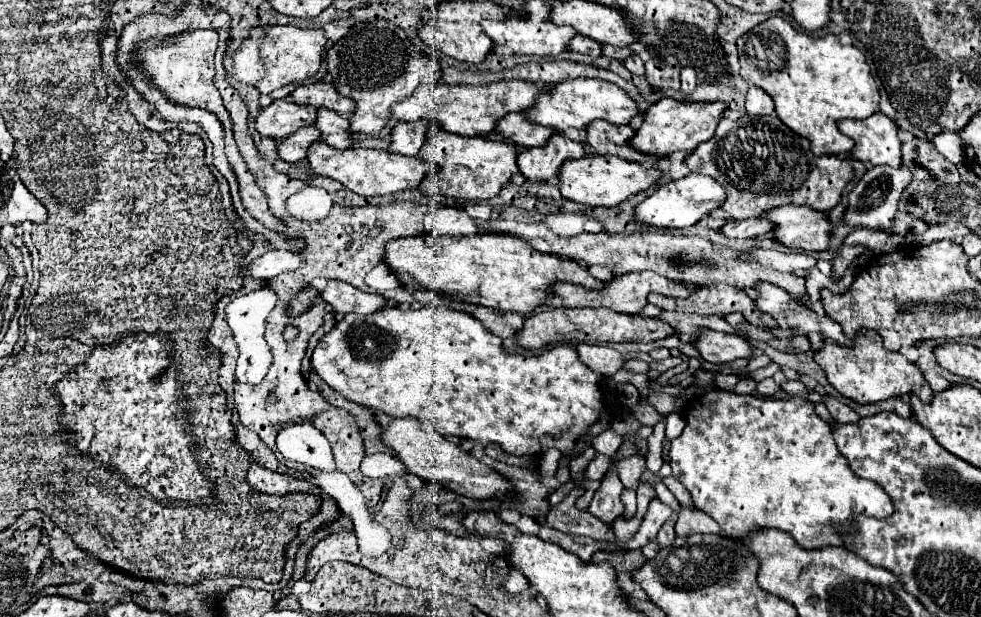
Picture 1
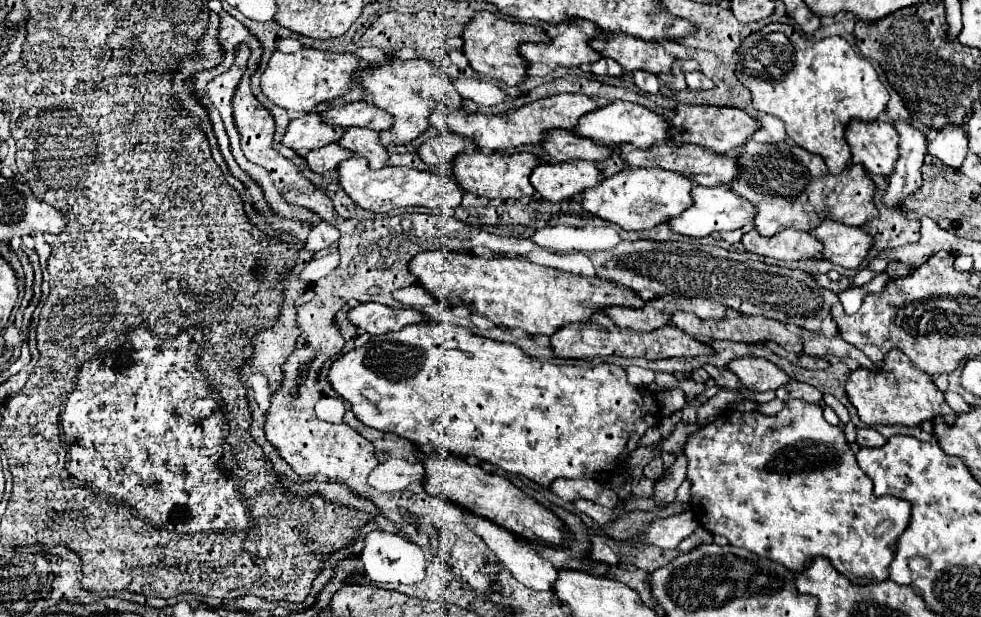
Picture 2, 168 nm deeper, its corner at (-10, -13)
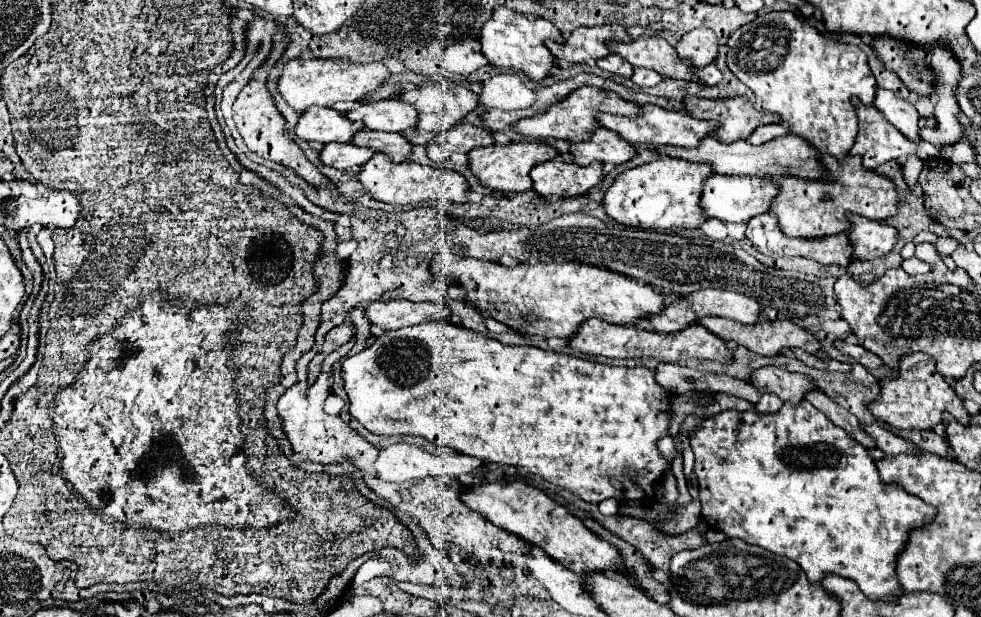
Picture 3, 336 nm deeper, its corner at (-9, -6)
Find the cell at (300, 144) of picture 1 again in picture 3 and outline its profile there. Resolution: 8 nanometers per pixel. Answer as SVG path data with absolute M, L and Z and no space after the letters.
M329 143L321 151L321 161L325 165L331 165L335 169L351 169L351 167L361 167L375 155L373 149L357 147L353 143L341 145L341 143Z

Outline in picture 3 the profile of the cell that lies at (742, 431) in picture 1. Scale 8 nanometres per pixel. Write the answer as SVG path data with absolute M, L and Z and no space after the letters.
M803 401L797 407L785 403L773 415L759 415L759 421L753 423L749 431L745 429L745 421L743 421L739 411L721 411L717 415L705 419L699 425L699 429L691 437L691 447L693 447L693 453L695 453L695 473L697 473L697 479L699 479L701 517L705 519L705 523L709 527L713 527L717 531L723 531L727 537L743 539L743 541L747 541L751 545L759 545L759 547L763 547L771 553L785 555L785 557L793 559L807 573L809 583L819 583L825 575L835 573L835 575L841 575L845 579L853 579L859 585L859 589L867 595L867 599L895 599L895 595L903 595L903 587L897 579L897 555L905 549L909 533L913 529L921 529L927 523L931 523L931 519L935 519L937 511L935 511L935 507L931 507L931 505L923 503L921 499L913 497L911 493L907 493L897 483L883 483L881 477L879 477L877 465L871 459L871 455L867 453L867 449L863 445L859 445L855 439L851 439L851 435L847 431L837 427L833 421L829 421L809 401Z

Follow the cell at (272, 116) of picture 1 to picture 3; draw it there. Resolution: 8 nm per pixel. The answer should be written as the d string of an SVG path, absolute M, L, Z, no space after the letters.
M311 107L301 115L295 133L305 141L327 145L331 141L351 143L353 135L361 129L365 129L363 123L351 121L331 107Z

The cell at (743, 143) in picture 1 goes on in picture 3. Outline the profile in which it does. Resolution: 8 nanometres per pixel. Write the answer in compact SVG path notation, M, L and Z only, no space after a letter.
M821 155L821 161L835 177L833 183L807 181L799 177L781 177L779 181L779 195L771 205L771 213L779 217L779 227L787 237L825 237L849 231L849 213L873 221L885 221L897 215L897 205L901 197L889 177L865 169L859 157L845 157L839 161L831 155Z

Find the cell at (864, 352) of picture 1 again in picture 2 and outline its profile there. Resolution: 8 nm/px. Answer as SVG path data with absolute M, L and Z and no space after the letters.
M892 348L886 354L882 368L876 372L868 368L852 370L848 374L846 394L854 404L854 408L858 410L860 420L868 426L874 426L874 424L918 426L924 420L932 420L940 412L948 424L953 424L957 418L957 414L944 403L944 394L934 386L932 378L926 372L920 372L918 368L914 368L912 362L904 356L904 352L896 348Z

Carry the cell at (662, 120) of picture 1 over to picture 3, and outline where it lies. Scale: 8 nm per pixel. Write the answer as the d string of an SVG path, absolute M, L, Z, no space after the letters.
M731 97L731 99L685 99L685 109L697 119L715 119L721 123L715 137L723 143L733 143L739 139L749 139L751 131L759 125L783 123L779 115L757 111L747 97Z

